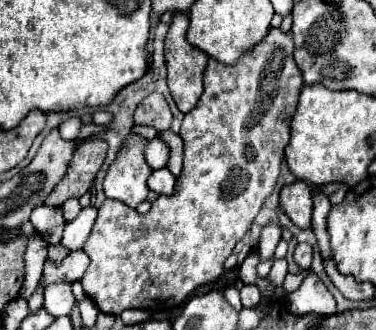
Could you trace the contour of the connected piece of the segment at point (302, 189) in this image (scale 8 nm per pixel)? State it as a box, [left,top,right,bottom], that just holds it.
[280,180,312,228]

